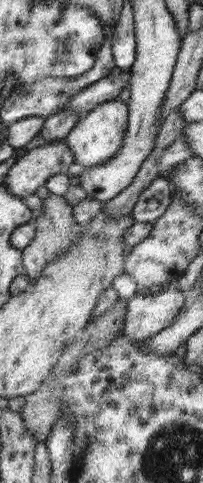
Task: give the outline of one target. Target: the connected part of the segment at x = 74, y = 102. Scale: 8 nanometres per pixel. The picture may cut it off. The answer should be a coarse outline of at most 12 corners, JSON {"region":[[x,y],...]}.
{"region":[[130,71],[106,78],[72,96],[63,110],[84,115],[128,88]]}

